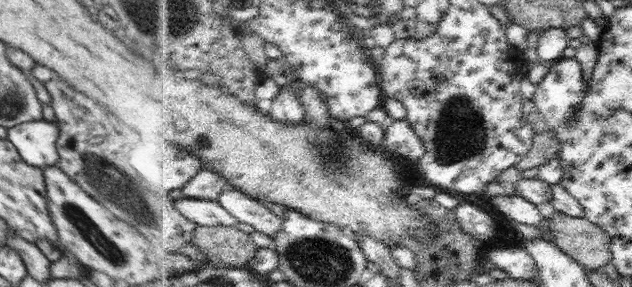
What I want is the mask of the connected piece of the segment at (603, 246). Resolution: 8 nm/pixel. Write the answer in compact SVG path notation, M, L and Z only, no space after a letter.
M557 211L547 222L563 251L573 255L588 271L612 262L612 239L588 217L575 217Z

